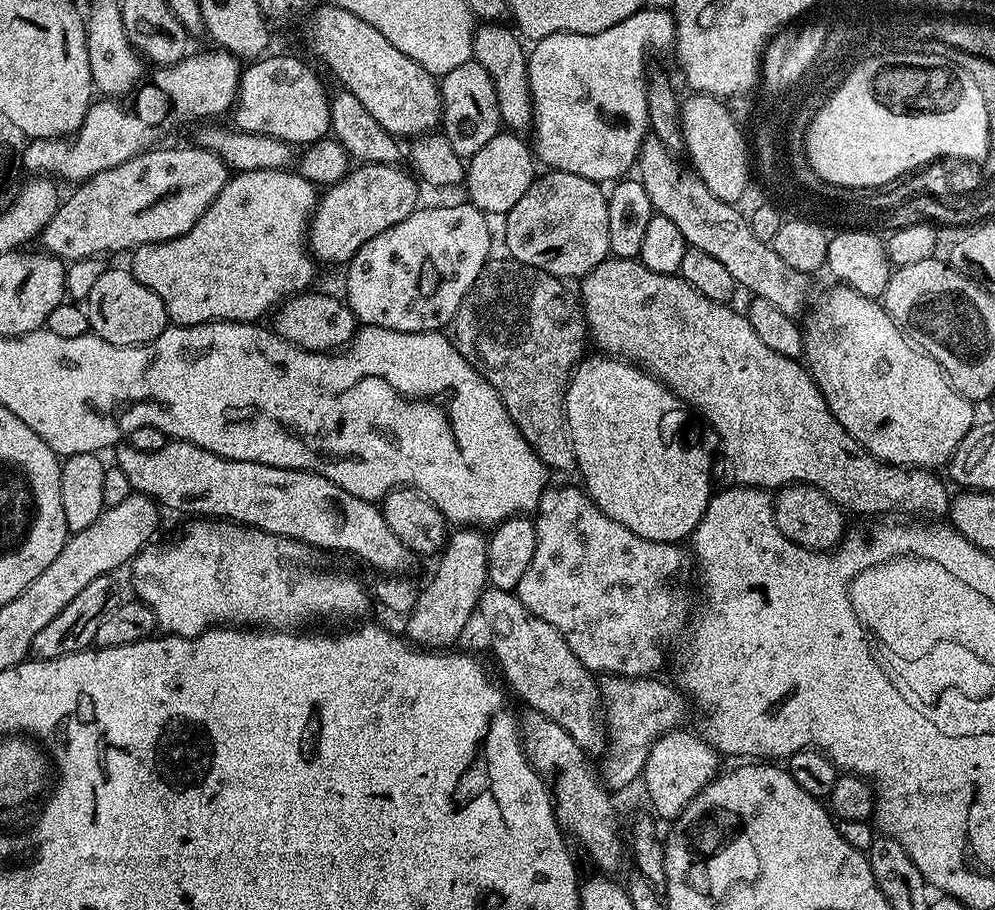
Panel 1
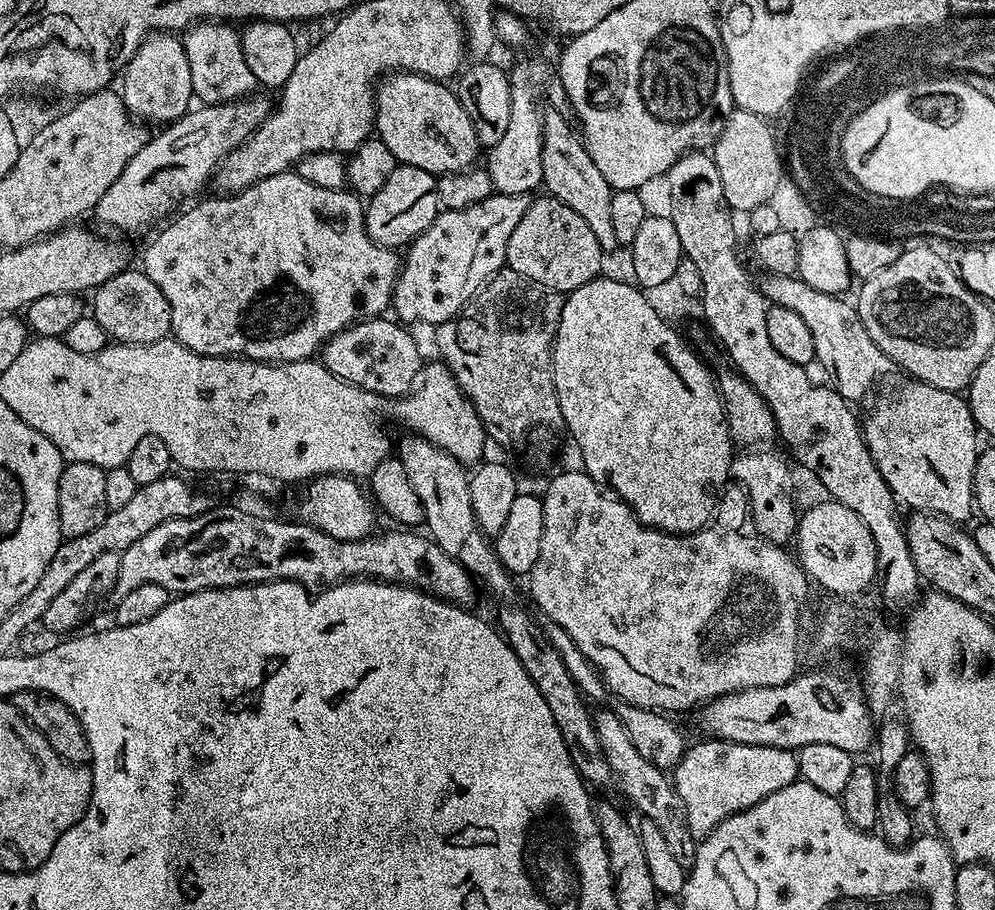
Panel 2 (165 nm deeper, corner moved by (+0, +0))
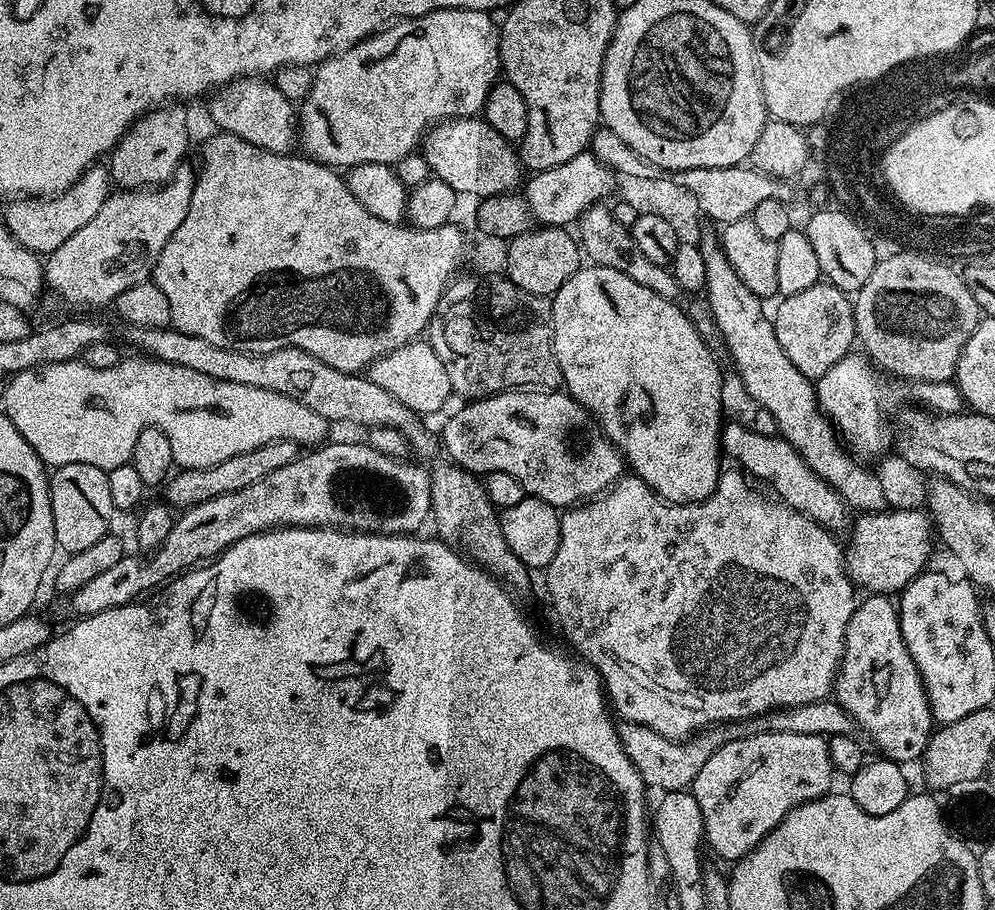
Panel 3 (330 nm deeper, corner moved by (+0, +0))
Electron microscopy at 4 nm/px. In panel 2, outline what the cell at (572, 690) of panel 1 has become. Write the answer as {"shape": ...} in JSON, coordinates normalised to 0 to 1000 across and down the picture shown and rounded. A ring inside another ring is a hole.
{"shape":[[[615,779],[600,781],[597,787],[599,805],[602,809],[602,818],[606,821],[610,837],[618,853],[620,863],[626,873],[637,884],[638,888],[648,900],[657,903],[664,913],[665,921],[672,927],[677,943],[690,958],[697,949],[699,942],[701,922],[692,912],[691,896],[688,895],[688,882],[681,876],[679,865],[674,860],[672,852],[661,843],[658,843],[652,834],[646,833],[645,829],[637,821],[633,813],[632,803],[624,793],[622,786]]]}

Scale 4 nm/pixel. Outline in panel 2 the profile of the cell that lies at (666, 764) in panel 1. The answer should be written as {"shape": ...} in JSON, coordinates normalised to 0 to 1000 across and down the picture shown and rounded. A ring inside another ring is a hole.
{"shape":[[[729,813],[707,814],[688,825],[674,849],[681,876],[688,882],[692,912],[699,921],[713,919],[728,900],[739,892],[749,892],[754,886],[766,881],[778,868],[794,864],[802,856],[804,843],[800,826],[778,820],[750,820]]]}

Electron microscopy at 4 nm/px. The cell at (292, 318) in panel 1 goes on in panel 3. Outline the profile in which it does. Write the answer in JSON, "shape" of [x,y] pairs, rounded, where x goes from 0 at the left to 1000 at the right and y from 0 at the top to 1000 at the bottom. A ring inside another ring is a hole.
{"shape":[[[426,371],[413,374],[410,378],[400,380],[400,385],[392,385],[392,389],[380,393],[369,404],[368,413],[375,422],[400,437],[412,452],[419,455],[438,453],[456,435],[450,400],[445,396],[447,392],[439,387],[426,375]]]}

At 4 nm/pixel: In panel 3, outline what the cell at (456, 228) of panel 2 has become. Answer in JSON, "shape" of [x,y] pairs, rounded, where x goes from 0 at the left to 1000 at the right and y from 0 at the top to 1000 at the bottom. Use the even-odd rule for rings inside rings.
{"shape":[[[588,165],[573,174],[573,178],[565,178],[565,182],[532,192],[529,207],[530,202],[529,219],[536,243],[543,248],[566,251],[578,247],[590,229],[611,218],[607,215],[616,214],[617,190],[595,171],[593,166]]]}

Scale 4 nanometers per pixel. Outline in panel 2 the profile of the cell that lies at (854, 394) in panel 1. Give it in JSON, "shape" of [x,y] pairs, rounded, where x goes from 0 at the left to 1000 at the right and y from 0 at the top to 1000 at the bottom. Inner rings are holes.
{"shape":[[[924,420],[912,421],[902,431],[886,436],[880,448],[873,451],[872,458],[867,458],[866,474],[870,490],[886,525],[890,525],[890,534],[894,534],[897,545],[910,559],[913,557],[917,558],[913,560],[921,563],[936,563],[938,567],[969,574],[969,570],[979,563],[977,531],[983,500],[983,471],[975,446],[968,434],[960,431],[943,429],[939,424]]]}

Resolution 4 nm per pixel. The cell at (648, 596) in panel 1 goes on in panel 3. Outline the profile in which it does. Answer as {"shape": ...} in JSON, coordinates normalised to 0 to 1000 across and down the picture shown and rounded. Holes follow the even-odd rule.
{"shape":[[[725,518],[718,540],[706,552],[696,554],[675,554],[664,549],[656,536],[645,530],[645,525],[638,521],[624,522],[611,540],[570,559],[564,566],[561,605],[549,625],[555,673],[568,701],[579,711],[578,720],[602,738],[618,786],[623,786],[624,792],[661,802],[661,807],[674,813],[690,813],[717,798],[751,793],[781,780],[831,770],[844,736],[850,688],[862,663],[861,647],[852,632],[845,599],[844,602],[840,599],[841,590],[813,567],[799,563],[779,548],[771,549],[752,533],[753,524],[747,518],[739,518]]]}

